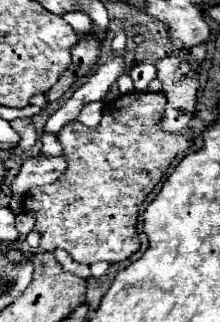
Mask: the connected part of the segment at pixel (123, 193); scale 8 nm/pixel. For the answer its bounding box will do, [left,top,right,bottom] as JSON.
[21,93,191,265]

